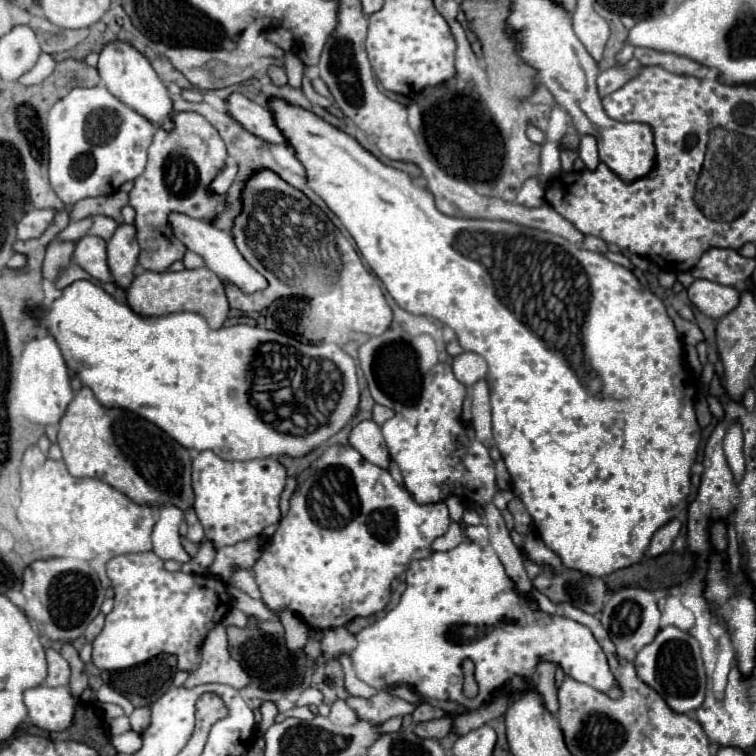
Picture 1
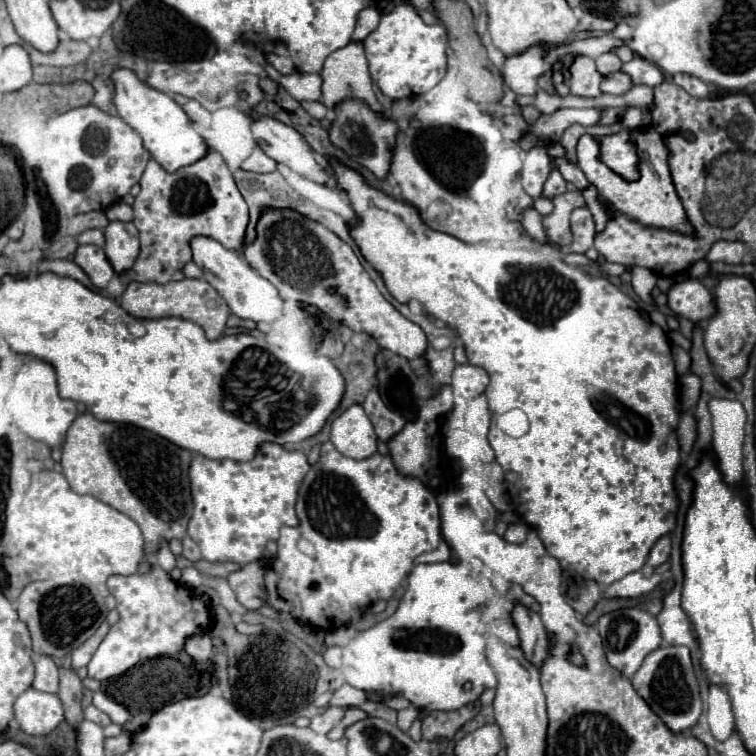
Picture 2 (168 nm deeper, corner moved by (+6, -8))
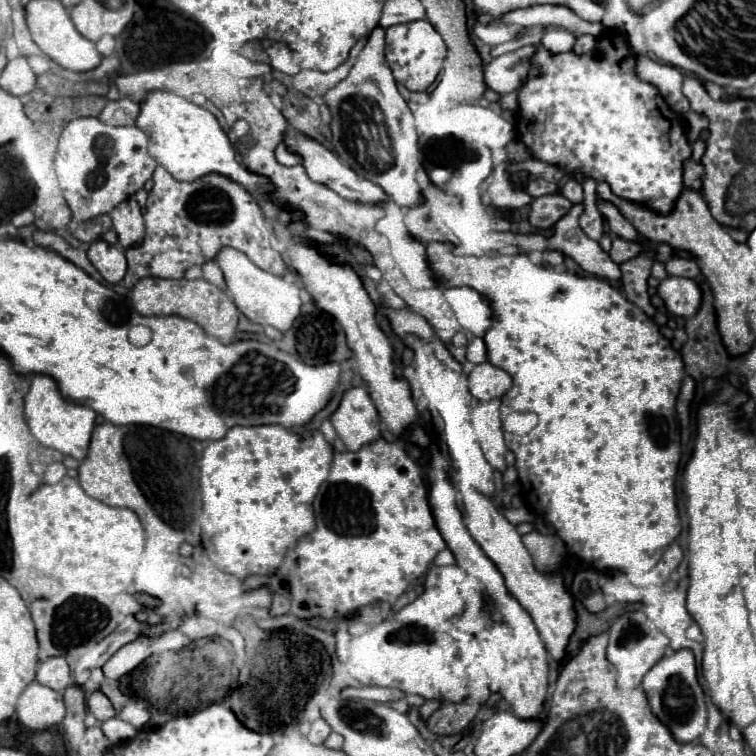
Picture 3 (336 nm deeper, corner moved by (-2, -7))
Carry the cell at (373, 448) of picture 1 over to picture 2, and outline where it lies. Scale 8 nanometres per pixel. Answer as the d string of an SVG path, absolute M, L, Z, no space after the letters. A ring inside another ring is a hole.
M361 405L349 407L333 421L331 443L351 459L367 459L377 453L377 435Z

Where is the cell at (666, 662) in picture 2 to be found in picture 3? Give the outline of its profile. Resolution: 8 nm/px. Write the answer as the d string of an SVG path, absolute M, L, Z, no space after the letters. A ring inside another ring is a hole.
M679 650L671 656L661 658L643 678L643 690L649 700L649 708L653 716L665 724L673 738L681 744L695 742L707 724L707 710L703 700L703 690L697 682L697 670L695 670L695 658L691 650Z

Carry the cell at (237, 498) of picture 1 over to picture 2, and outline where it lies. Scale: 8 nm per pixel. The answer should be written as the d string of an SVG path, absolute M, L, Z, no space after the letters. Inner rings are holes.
M263 443L255 455L255 459L247 463L237 463L231 459L207 459L203 455L195 455L189 467L191 479L191 497L193 497L193 515L189 521L187 535L199 545L203 559L207 561L235 561L239 565L261 559L263 547L269 539L279 539L279 529L283 525L295 527L299 523L295 515L295 499L299 485L309 471L307 457L301 451L285 451L277 443Z

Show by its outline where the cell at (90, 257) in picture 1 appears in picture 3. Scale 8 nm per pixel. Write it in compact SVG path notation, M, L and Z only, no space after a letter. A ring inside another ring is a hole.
M99 238L87 246L87 256L89 256L91 264L99 270L99 274L109 284L117 284L123 280L123 276L127 272L127 260L125 260L125 252L121 248L111 246Z

